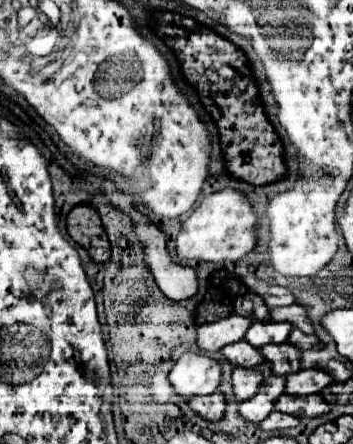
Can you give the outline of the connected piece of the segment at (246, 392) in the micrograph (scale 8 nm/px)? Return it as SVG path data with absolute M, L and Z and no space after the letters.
M261 363L259 367L255 369L243 369L243 367L235 367L233 371L233 389L235 389L235 395L237 399L241 401L247 401L251 399L259 385L271 375L271 365L269 363Z

